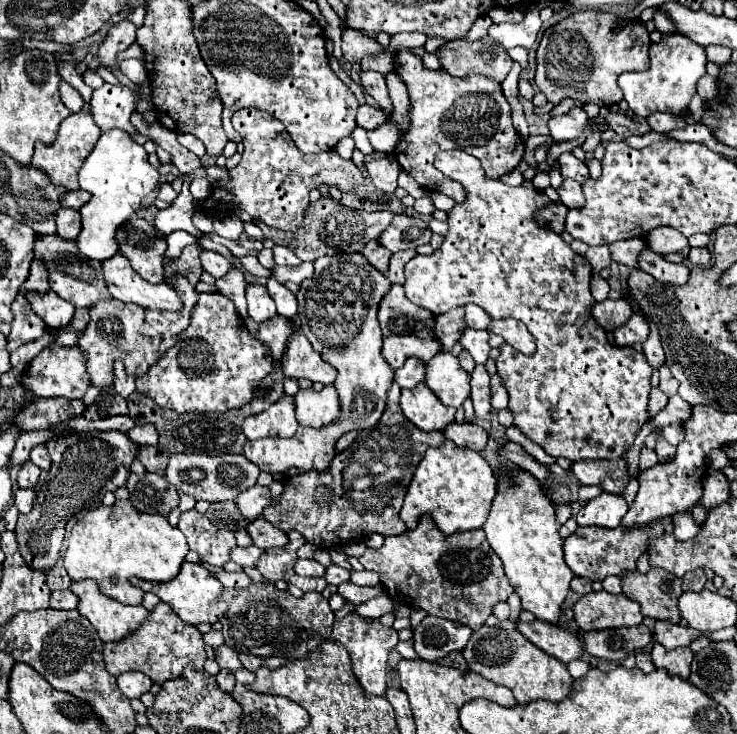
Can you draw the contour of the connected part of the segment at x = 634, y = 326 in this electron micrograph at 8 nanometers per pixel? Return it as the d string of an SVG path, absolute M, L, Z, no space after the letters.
M633 315L621 329L613 331L615 343L619 347L629 347L635 343L645 343L649 337L649 325L641 315Z

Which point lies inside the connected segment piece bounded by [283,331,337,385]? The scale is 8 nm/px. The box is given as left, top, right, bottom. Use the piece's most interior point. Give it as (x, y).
(301, 361)

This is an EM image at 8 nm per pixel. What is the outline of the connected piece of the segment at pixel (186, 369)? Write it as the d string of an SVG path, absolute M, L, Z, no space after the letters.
M199 293L199 301L191 313L189 327L179 335L177 343L153 365L145 375L137 377L137 391L153 399L159 407L173 409L177 413L209 413L209 411L229 411L247 405L253 399L255 385L273 371L271 351L247 333L243 319L235 313L233 301L221 293Z

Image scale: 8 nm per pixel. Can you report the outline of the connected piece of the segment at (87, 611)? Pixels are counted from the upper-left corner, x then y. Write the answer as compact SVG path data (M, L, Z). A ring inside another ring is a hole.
M93 579L73 583L71 591L79 597L79 613L91 621L103 643L123 641L141 627L145 617L149 617L143 605L131 607L103 595Z

